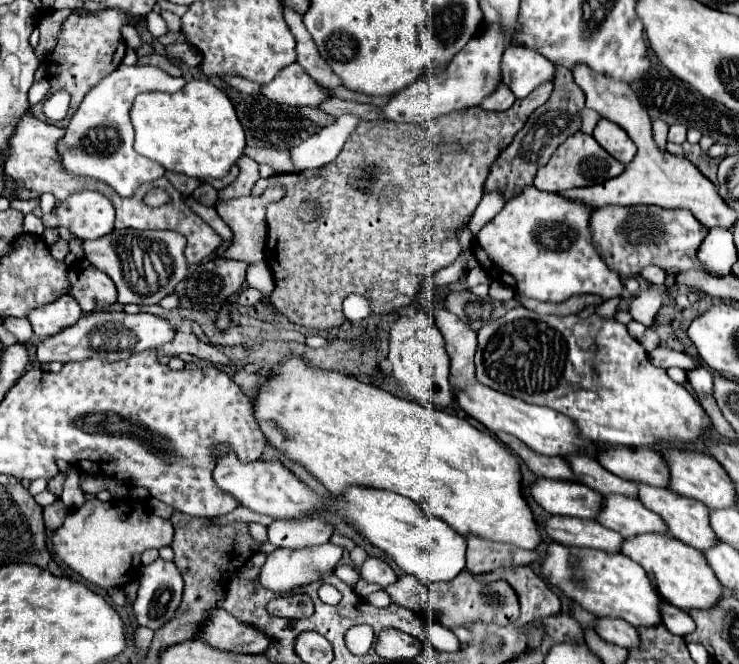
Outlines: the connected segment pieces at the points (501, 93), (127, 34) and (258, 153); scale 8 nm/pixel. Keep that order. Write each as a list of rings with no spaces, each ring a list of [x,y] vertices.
[[[500,85],[500,89],[494,95],[486,97],[486,101],[482,101],[482,107],[488,109],[488,111],[506,111],[508,107],[512,107],[514,101],[516,101],[516,97],[510,91],[510,87],[508,85]]]
[[[126,25],[126,27],[122,29],[122,35],[124,35],[124,41],[128,43],[130,49],[138,49],[138,47],[142,45],[142,39],[140,39],[140,35],[136,33],[136,29],[134,29],[132,25]]]
[[[246,147],[244,155],[252,157],[256,163],[270,165],[276,173],[292,173],[294,165],[290,165],[290,151],[276,151],[276,149],[252,149]]]

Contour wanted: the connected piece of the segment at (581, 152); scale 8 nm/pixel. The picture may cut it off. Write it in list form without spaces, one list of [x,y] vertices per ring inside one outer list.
[[[578,131],[574,133],[574,137],[568,137],[556,151],[554,157],[550,157],[550,161],[538,169],[536,177],[534,177],[534,185],[540,191],[550,191],[550,193],[560,193],[566,189],[574,189],[574,187],[588,187],[588,185],[598,185],[606,179],[618,177],[624,171],[624,165],[620,161],[614,161],[610,157],[610,153],[606,153],[594,137]]]

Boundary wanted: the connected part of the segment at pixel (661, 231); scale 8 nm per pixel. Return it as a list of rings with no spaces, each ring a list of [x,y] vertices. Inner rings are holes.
[[[636,205],[636,207],[600,207],[592,211],[590,231],[594,247],[606,261],[606,265],[620,277],[636,277],[648,265],[656,265],[666,271],[666,275],[678,275],[690,269],[706,271],[698,261],[696,253],[702,245],[708,229],[698,225],[696,217],[688,209],[662,209],[654,205]],[[650,215],[650,229],[628,229],[630,223],[638,223],[640,217]]]

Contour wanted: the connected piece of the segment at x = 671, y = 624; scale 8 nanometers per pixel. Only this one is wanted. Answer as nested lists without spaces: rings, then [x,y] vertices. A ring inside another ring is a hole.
[[[662,603],[660,611],[662,611],[664,625],[670,633],[684,637],[684,635],[690,635],[696,629],[696,623],[692,621],[692,617],[686,611],[680,611],[678,607],[668,605],[668,603]]]

